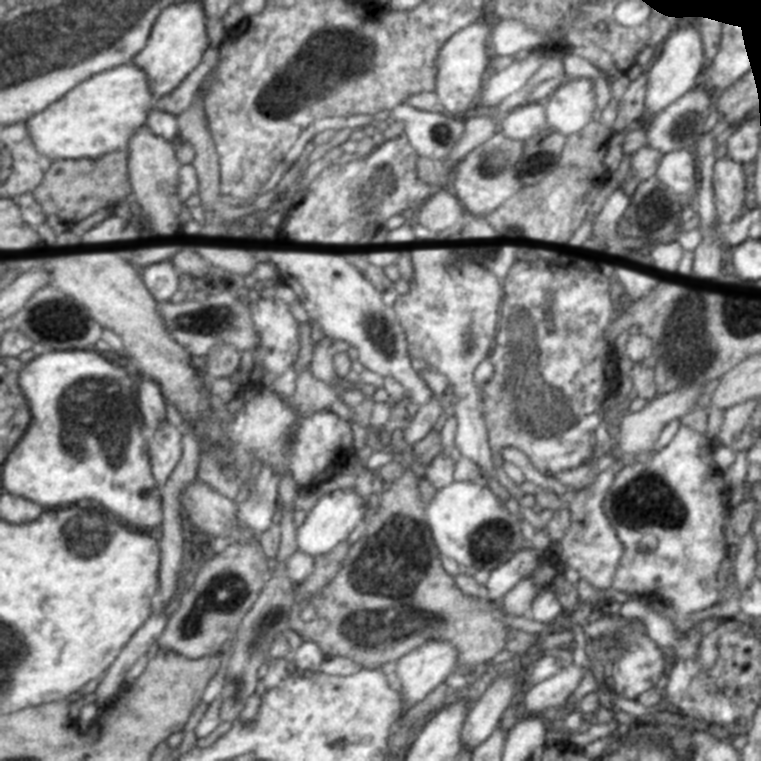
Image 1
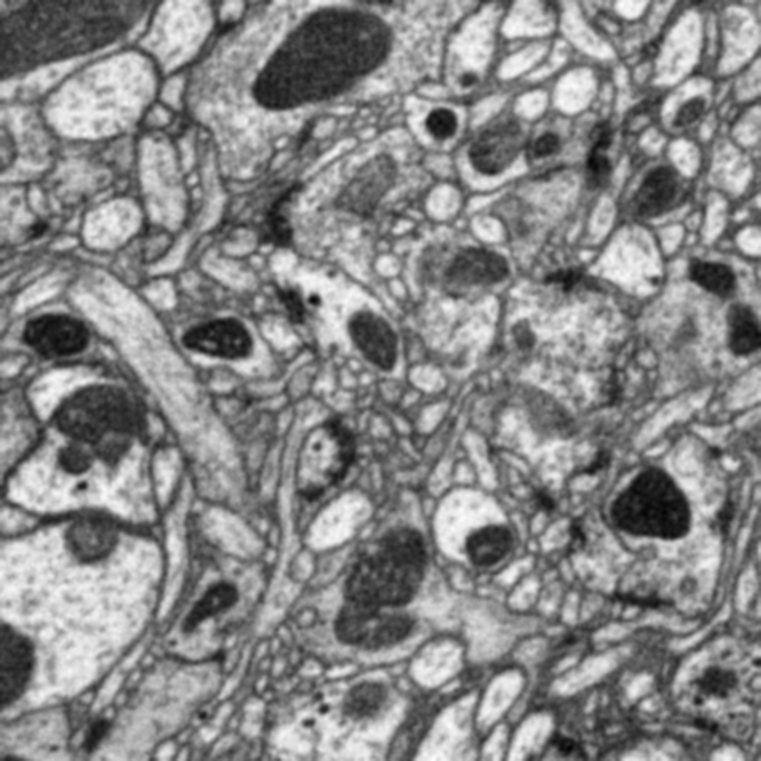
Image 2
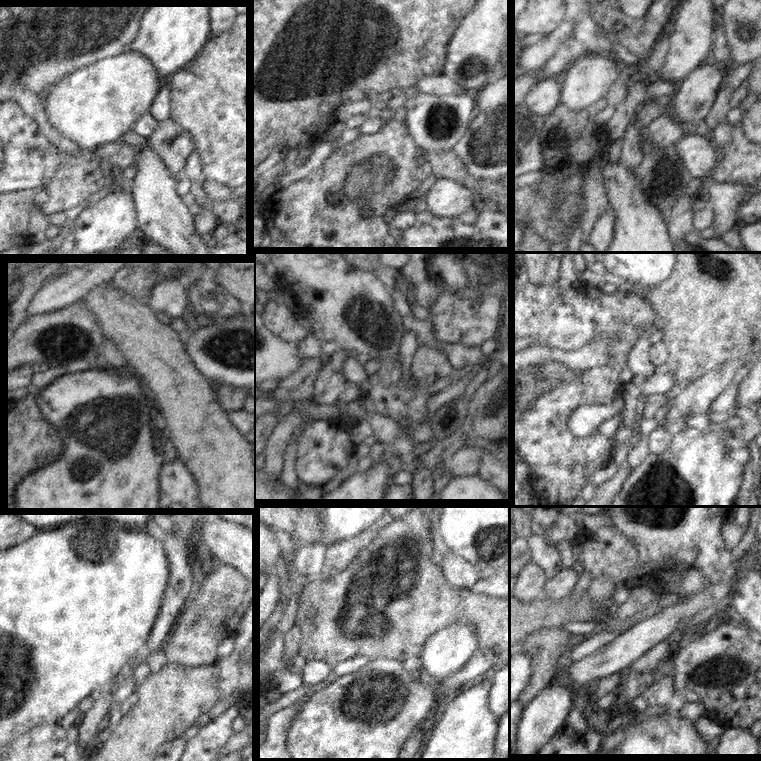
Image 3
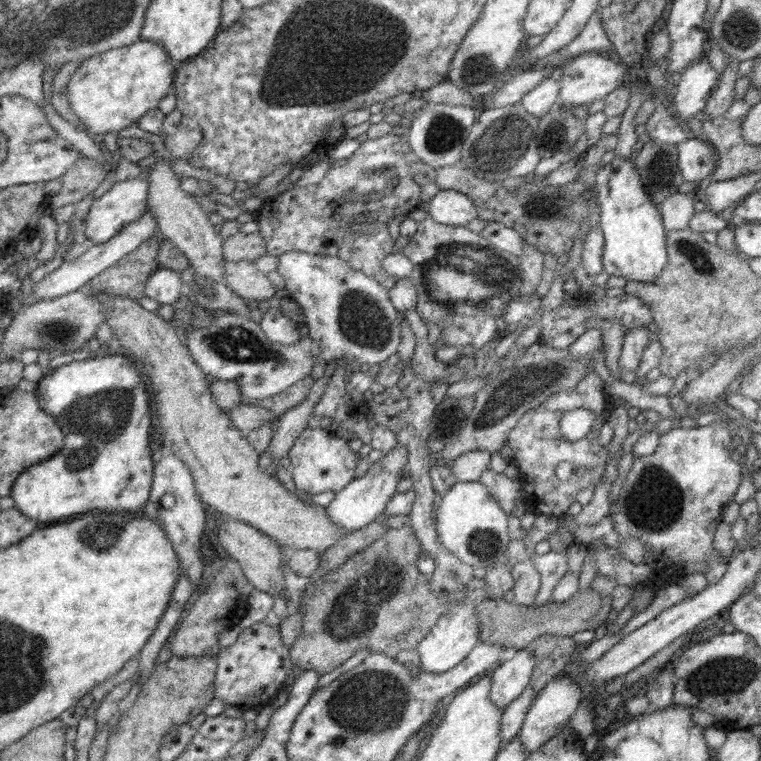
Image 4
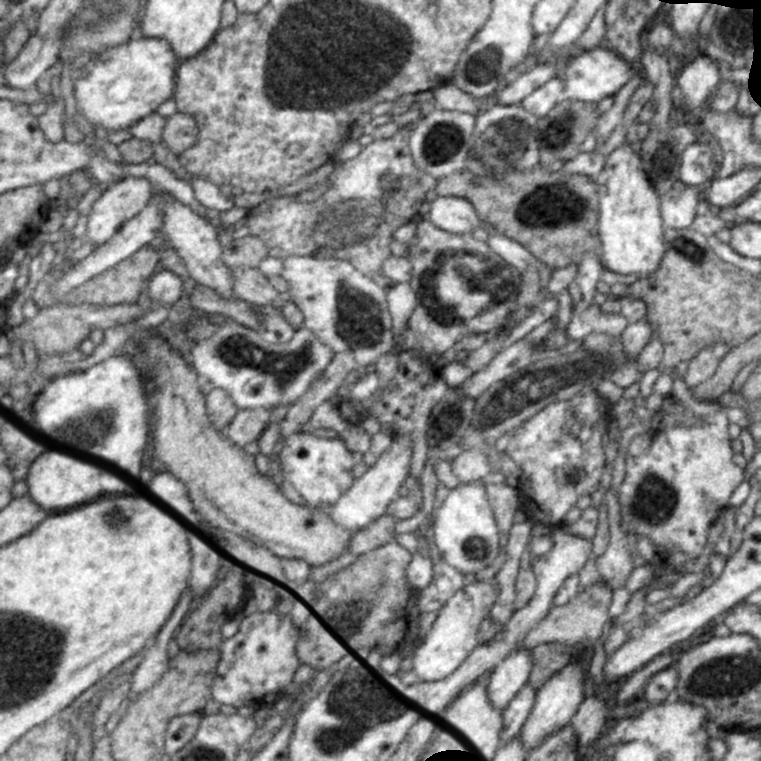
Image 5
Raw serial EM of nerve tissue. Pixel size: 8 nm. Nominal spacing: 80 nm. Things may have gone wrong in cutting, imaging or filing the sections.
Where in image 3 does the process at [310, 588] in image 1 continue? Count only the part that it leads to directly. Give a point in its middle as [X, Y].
[339, 554]

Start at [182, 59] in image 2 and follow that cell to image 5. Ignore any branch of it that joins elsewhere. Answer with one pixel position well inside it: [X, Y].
[186, 9]

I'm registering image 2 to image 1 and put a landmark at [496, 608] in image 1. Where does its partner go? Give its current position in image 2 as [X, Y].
[496, 612]

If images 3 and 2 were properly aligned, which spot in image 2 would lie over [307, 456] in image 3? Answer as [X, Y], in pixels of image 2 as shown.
[305, 465]

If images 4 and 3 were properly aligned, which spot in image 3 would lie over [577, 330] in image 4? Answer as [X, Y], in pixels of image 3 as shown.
[584, 327]

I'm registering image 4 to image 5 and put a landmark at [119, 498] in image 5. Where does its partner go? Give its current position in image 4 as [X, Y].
[108, 513]

